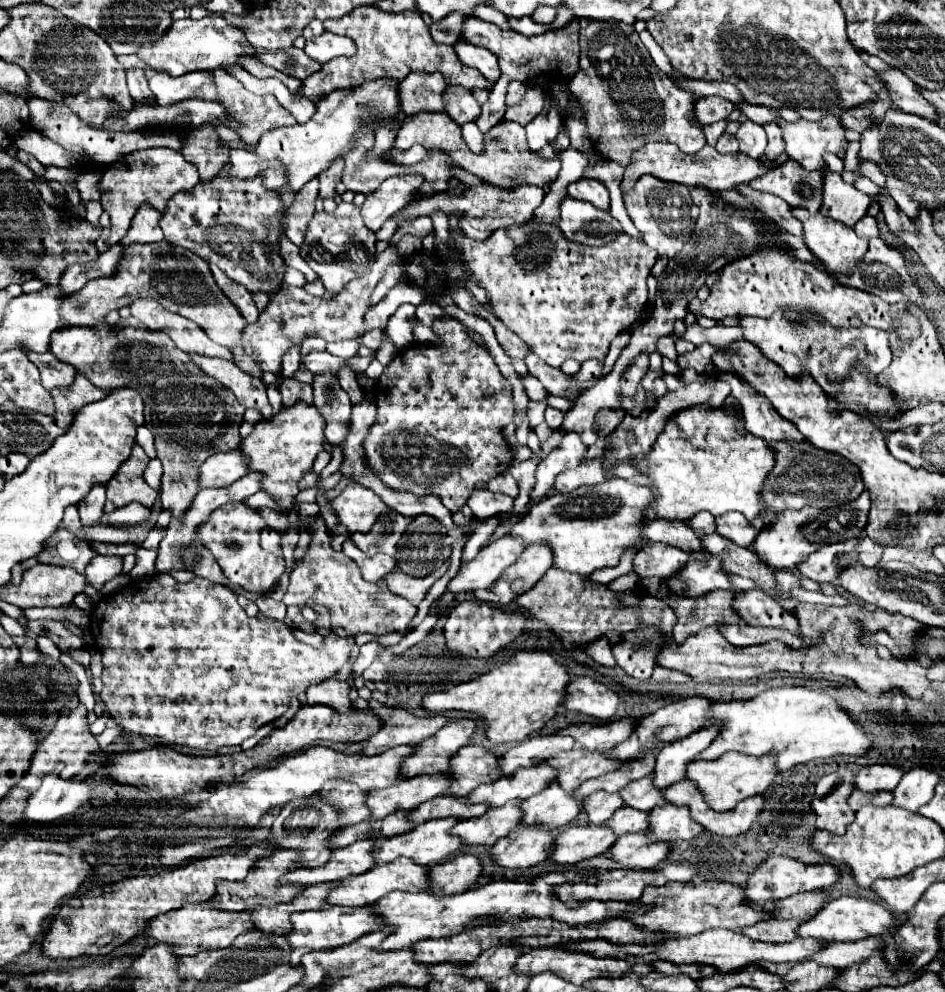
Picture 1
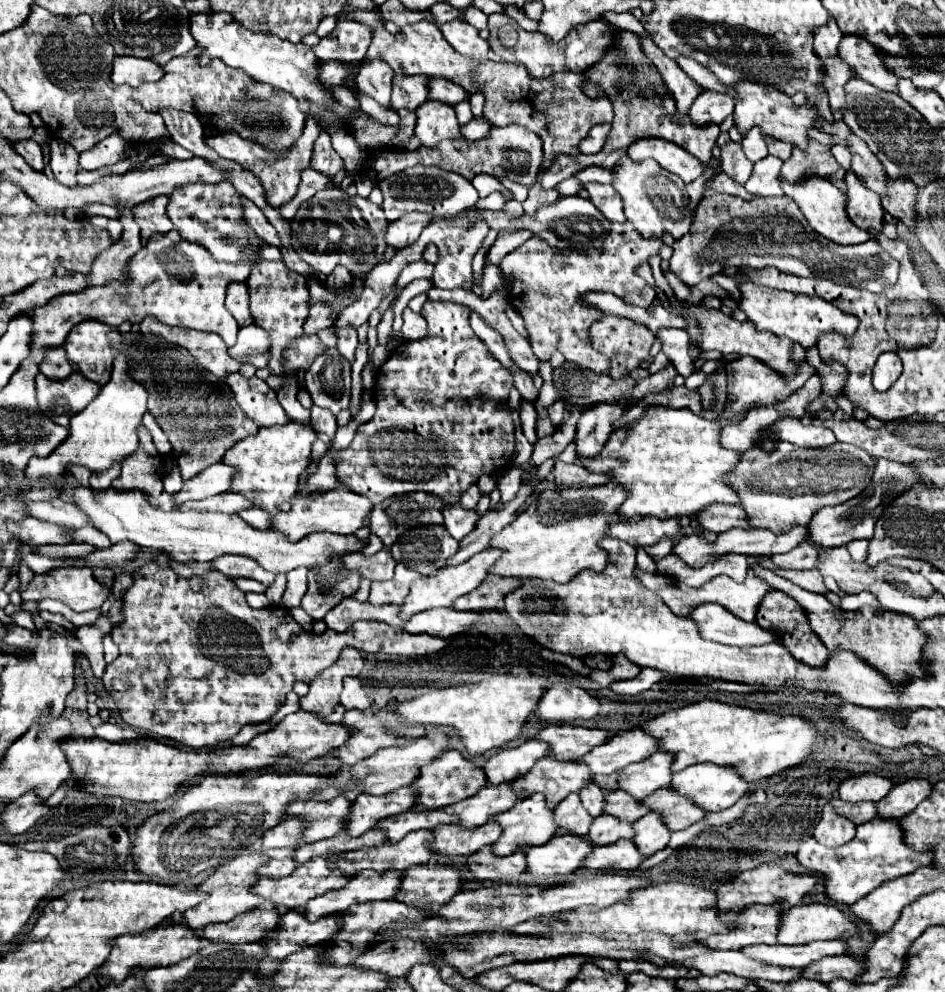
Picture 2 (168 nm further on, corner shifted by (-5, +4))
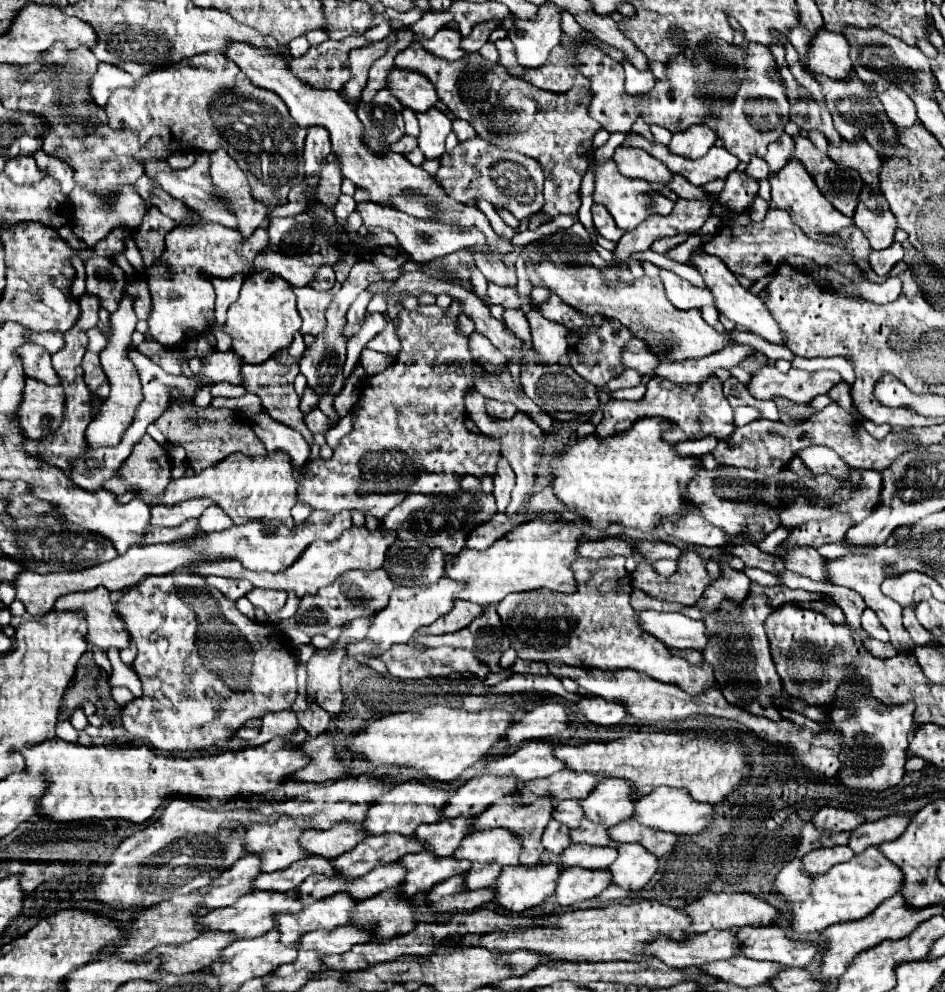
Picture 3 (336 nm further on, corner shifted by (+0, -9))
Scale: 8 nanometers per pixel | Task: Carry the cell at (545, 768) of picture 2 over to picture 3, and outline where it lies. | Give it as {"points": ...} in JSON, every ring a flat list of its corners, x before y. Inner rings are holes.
{"points":[[540,798,530,806,522,806,522,804,492,804,490,810,484,810,476,820,474,820,474,828,470,828,466,834,472,834,476,830,490,830,490,828,506,828,512,834,516,834,520,838,522,844,522,852,520,852,520,866,534,866,540,862,540,854,544,850,540,836,544,832,544,828,550,822,550,812,554,808,554,802,548,798]]}

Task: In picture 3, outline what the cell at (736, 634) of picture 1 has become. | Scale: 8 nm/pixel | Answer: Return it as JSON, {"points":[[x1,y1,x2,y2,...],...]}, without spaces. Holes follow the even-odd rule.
{"points":[[636,612,636,622,640,630,654,634,660,642,672,648,706,648,706,632,700,620,692,620,680,612]]}

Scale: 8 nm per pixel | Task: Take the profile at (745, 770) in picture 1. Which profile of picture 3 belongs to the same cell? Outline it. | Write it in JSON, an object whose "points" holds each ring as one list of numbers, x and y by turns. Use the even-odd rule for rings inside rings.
{"points":[[660,786,652,794,642,796,636,802,636,808,634,808,634,818,642,826,662,830,662,832,672,832,672,834,678,834,678,836,680,834,696,834,696,832,704,830,710,824,712,814,714,814,712,804,694,802,684,790,674,790,674,788,668,788,668,786]]}

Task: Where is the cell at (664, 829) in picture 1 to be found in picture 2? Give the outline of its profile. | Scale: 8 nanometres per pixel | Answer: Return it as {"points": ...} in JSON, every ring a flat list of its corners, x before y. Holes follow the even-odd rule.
{"points":[[651,811,643,815,639,821,635,821,633,825,635,825,633,841,641,849,643,855,653,855,667,847,671,831,667,829,667,823,661,813]]}

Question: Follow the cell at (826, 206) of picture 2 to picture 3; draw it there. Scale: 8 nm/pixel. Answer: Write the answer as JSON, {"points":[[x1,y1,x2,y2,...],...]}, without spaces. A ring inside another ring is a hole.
{"points":[[790,160,780,172,770,174,770,186,772,186,774,206,780,208,780,210,786,210,790,214,792,222,798,224,802,228,802,232,806,236,810,236,812,240,820,240,820,234,830,234,830,242,834,244,836,240,832,238,832,234,838,234,842,228,852,224,852,218,846,218,844,214,840,214,824,198,824,194,818,190,818,186,814,186,814,180,810,178,806,168,798,160]]}

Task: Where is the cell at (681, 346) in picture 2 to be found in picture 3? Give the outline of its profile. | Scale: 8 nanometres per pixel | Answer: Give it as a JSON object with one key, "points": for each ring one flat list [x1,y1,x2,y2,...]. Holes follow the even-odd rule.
{"points":[[636,338,628,340,622,348,622,358,620,364,624,370,636,370,640,376,650,376,654,374,654,368,658,366,658,358,646,350,644,342,638,342]]}

